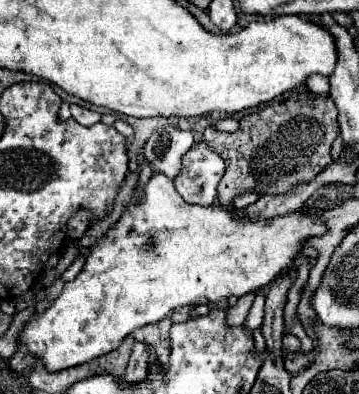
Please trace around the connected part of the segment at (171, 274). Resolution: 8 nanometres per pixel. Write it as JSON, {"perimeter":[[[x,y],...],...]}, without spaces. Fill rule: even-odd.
{"perimeter":[[[152,174],[150,180],[144,184],[144,186],[136,186],[134,188],[134,194],[126,206],[126,210],[122,212],[122,216],[118,218],[118,222],[112,224],[112,228],[102,234],[100,242],[92,244],[90,246],[90,252],[86,254],[86,264],[82,268],[82,272],[72,280],[72,282],[66,282],[64,288],[62,288],[62,294],[50,304],[48,310],[44,310],[42,314],[38,316],[32,316],[30,322],[24,326],[22,330],[22,336],[20,336],[20,342],[18,344],[26,344],[26,348],[46,364],[46,368],[50,372],[58,372],[58,370],[64,370],[64,368],[70,368],[70,366],[78,366],[82,362],[88,362],[88,360],[94,360],[106,352],[112,352],[114,348],[118,348],[118,344],[124,340],[124,336],[128,336],[130,332],[134,332],[136,328],[140,326],[146,326],[146,324],[154,324],[162,318],[166,318],[168,314],[172,314],[174,310],[178,310],[180,306],[188,306],[188,304],[196,304],[198,300],[206,298],[210,304],[218,304],[220,300],[226,300],[230,296],[244,296],[248,292],[254,292],[254,290],[260,290],[264,286],[268,286],[270,282],[274,282],[282,272],[290,270],[294,266],[294,262],[298,260],[304,244],[310,240],[310,238],[316,238],[316,236],[322,236],[326,234],[326,222],[322,220],[322,210],[320,206],[302,206],[300,210],[294,210],[294,212],[288,212],[288,214],[282,214],[282,216],[274,216],[274,218],[260,218],[260,220],[244,220],[244,216],[238,216],[234,210],[226,210],[222,206],[198,206],[198,204],[188,204],[182,200],[182,196],[176,192],[174,188],[174,182],[170,178],[166,178],[164,174]]]}

